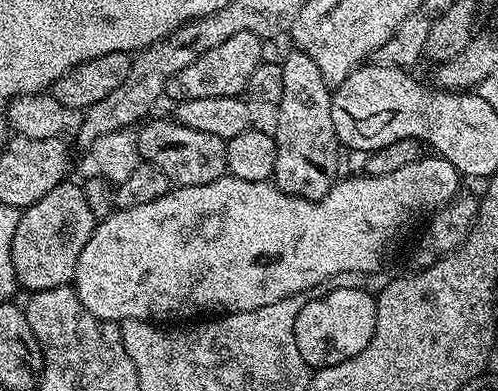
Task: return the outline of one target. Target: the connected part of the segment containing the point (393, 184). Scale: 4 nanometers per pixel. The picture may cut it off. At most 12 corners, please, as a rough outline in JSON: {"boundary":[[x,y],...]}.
{"boundary":[[423,155],[319,200],[232,175],[95,223],[101,320],[272,306],[459,195]]}

